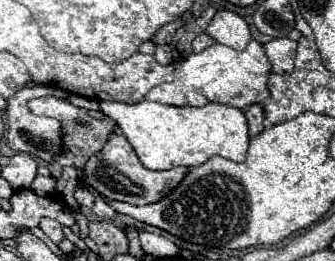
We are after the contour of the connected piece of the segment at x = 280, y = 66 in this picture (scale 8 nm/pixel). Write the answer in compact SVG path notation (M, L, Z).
M271 39L263 45L265 55L271 61L273 73L291 73L293 71L293 59L297 51L297 41L291 39Z

